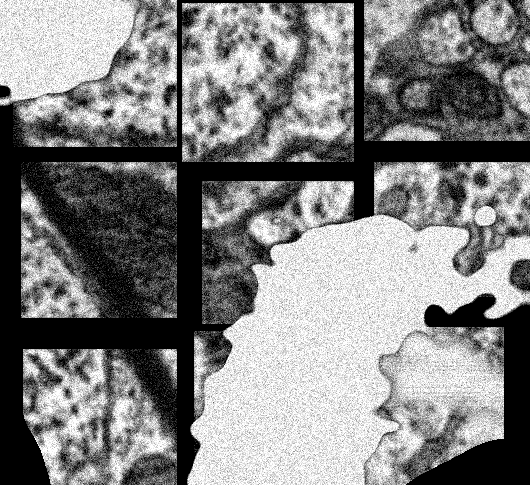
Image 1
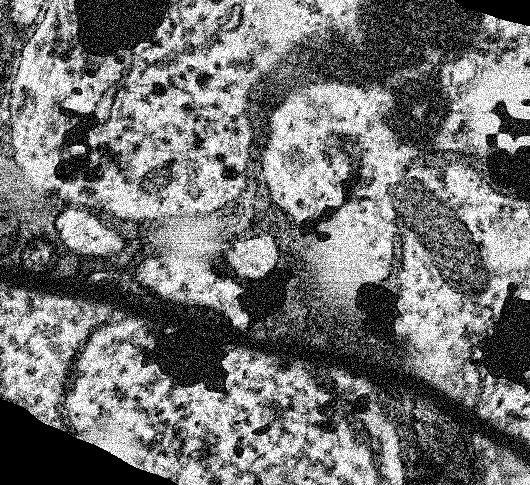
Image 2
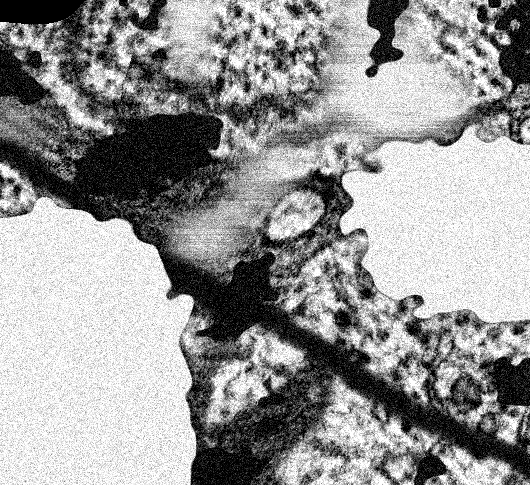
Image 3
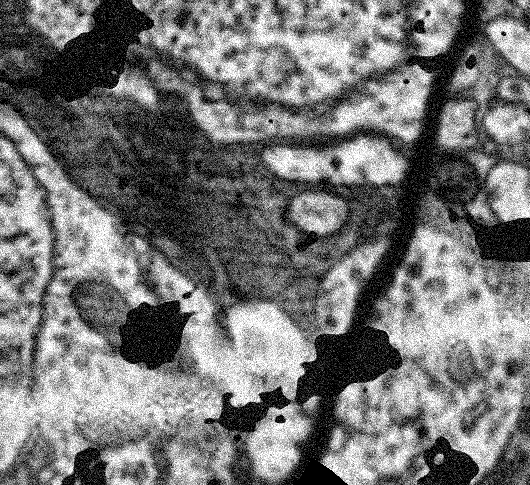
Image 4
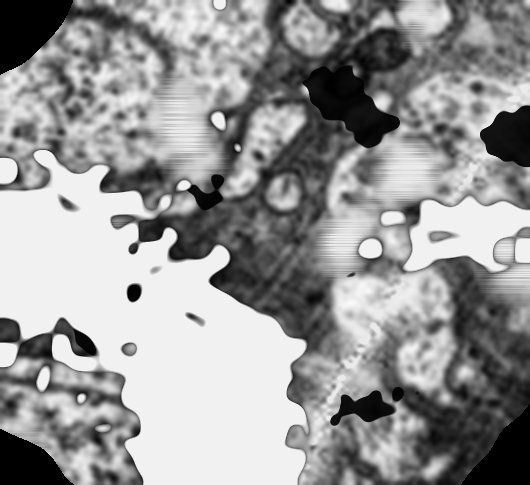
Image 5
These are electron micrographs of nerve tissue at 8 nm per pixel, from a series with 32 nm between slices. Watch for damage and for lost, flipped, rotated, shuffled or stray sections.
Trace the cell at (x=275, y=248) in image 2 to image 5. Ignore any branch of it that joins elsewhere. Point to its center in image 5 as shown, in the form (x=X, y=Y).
(x=283, y=193)

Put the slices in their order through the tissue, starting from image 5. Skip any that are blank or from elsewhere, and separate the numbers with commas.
5, 4, 1, 3, 2

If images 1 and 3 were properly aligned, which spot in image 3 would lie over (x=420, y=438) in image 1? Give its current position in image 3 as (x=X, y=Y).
(x=409, y=441)

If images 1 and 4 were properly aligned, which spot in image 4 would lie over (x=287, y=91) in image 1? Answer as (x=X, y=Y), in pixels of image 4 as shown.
(x=374, y=88)

